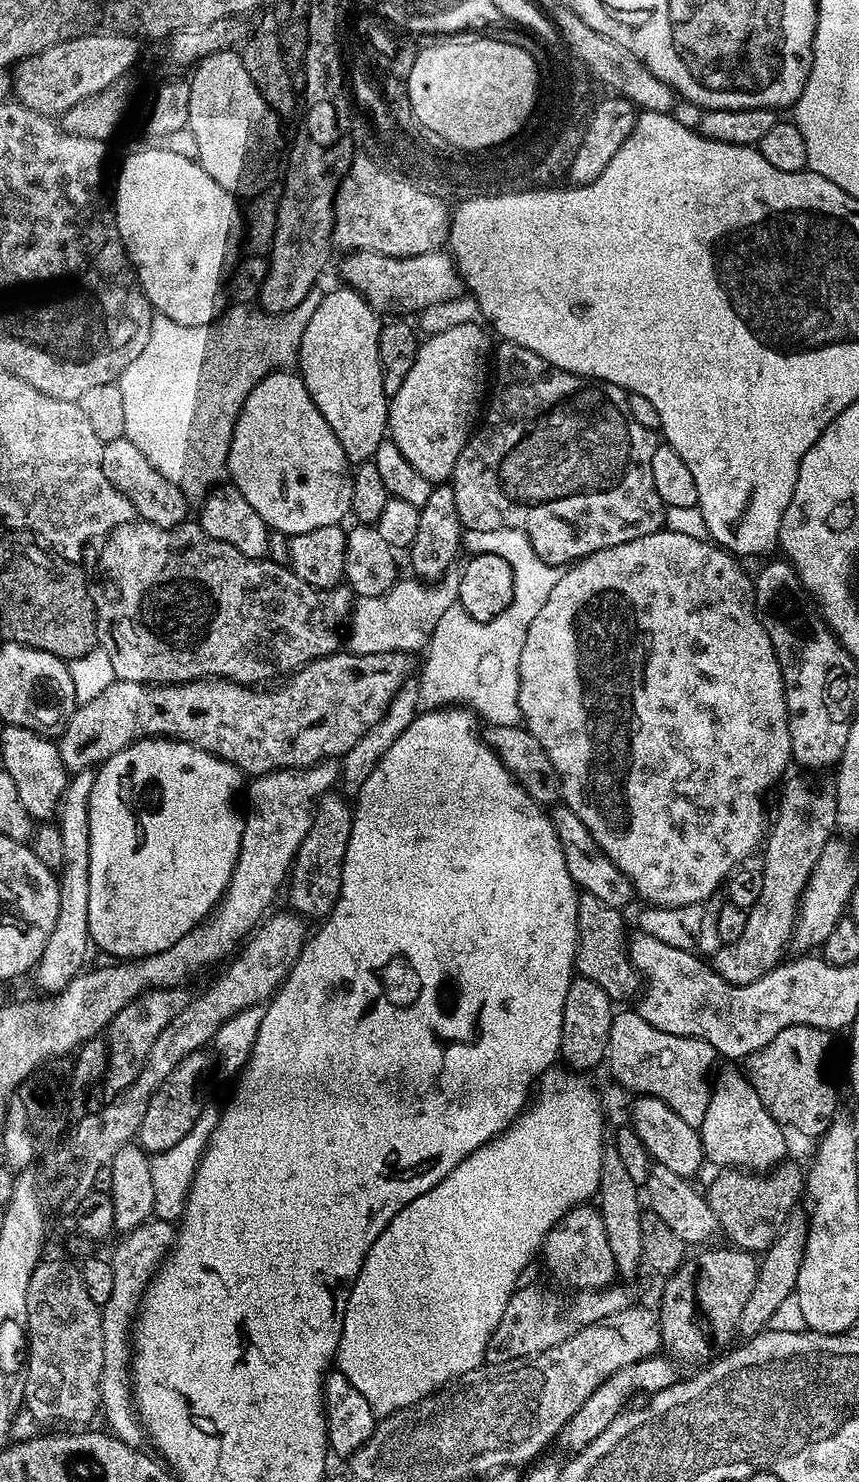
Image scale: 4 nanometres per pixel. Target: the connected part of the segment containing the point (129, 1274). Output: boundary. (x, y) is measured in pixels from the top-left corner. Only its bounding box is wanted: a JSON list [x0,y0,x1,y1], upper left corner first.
[100,1219,174,1448]

